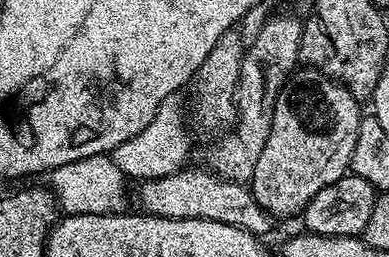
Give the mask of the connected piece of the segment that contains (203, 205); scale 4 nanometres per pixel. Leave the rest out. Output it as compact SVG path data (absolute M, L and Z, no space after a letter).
M184 167L179 173L164 175L162 179L143 181L138 188L137 208L153 217L168 219L212 219L216 223L228 223L232 227L246 229L260 238L267 236L275 218L271 217L260 203L256 203L254 192L237 181L223 181L221 177L202 169Z

